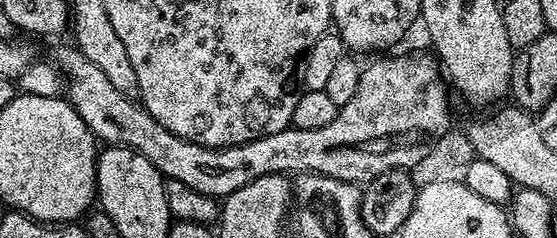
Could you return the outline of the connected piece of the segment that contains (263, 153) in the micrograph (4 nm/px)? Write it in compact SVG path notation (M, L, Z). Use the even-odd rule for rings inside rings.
M77 47L58 50L54 61L66 82L66 100L76 108L93 137L108 145L123 145L126 149L138 151L138 155L146 155L146 159L150 159L150 163L154 163L157 171L169 181L186 183L186 187L202 195L223 199L238 191L238 187L246 187L246 183L271 173L314 173L310 175L319 175L329 182L367 183L378 175L392 172L393 169L411 170L426 158L426 155L430 155L436 141L450 132L451 125L448 124L452 121L451 115L448 114L449 86L442 76L441 66L435 56L427 57L424 53L418 54L417 57L388 56L392 55L381 56L384 57L381 61L374 62L369 69L367 66L361 72L358 91L354 91L350 103L337 108L334 123L326 123L326 127L318 127L314 131L289 127L274 135L266 135L250 143L225 149L211 149L205 145L190 143L174 135L174 131L166 131L166 127L162 127L162 123L158 123L158 119L154 119L154 115L150 115L150 111L146 111L139 100L119 92L106 79L105 72L97 64L90 63Z

